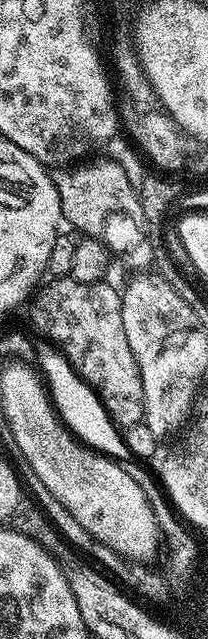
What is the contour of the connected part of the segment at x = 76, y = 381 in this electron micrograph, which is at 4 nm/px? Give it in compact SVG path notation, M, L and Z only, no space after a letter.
M43 339L33 342L34 363L45 381L47 392L59 415L62 423L79 442L86 444L87 448L107 455L116 461L126 461L131 458L125 436L110 419L110 415L103 407L98 394L80 378L72 369L70 362L62 355L61 351Z

